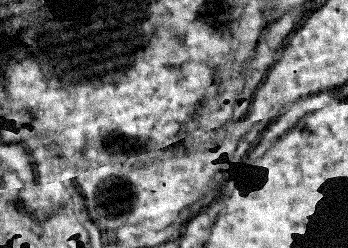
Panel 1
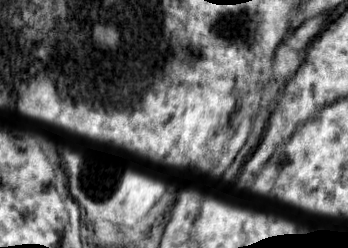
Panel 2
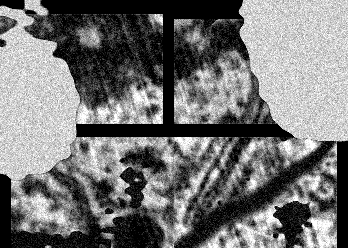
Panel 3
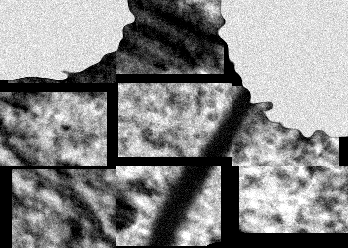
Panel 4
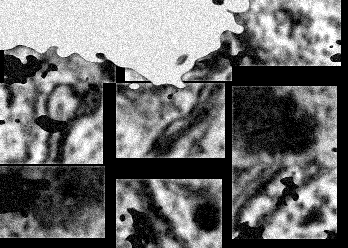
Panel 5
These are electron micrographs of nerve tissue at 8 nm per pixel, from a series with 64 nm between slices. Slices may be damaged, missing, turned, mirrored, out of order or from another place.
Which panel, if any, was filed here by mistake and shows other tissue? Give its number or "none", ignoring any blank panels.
none

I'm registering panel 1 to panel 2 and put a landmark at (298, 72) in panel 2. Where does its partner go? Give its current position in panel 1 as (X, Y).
(282, 62)

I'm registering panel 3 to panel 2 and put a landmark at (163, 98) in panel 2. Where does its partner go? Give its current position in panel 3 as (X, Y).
(144, 90)

